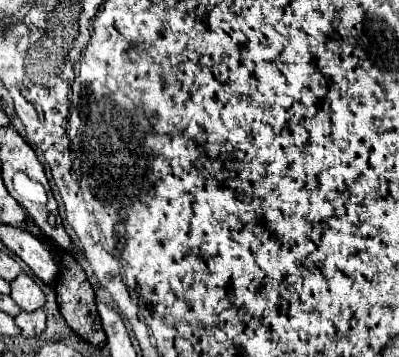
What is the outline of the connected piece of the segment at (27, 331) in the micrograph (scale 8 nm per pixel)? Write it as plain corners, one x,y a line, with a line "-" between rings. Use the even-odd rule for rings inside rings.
34,310
34,312
20,312
16,316
16,324
22,328
22,336
32,338
32,336
40,336
42,330
46,328
46,312

